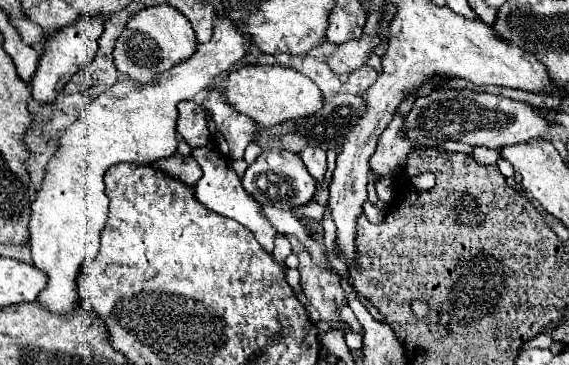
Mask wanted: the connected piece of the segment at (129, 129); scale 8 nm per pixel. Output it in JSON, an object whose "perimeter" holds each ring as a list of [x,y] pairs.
{"perimeter":[[[220,20],[220,24],[214,28],[212,38],[200,44],[192,58],[164,72],[164,82],[136,84],[136,80],[124,78],[116,82],[112,88],[108,88],[106,92],[102,92],[96,100],[92,100],[92,104],[88,104],[82,110],[78,120],[62,132],[58,140],[58,150],[46,166],[42,188],[36,194],[36,200],[32,204],[32,220],[30,220],[32,262],[38,270],[42,270],[48,276],[48,286],[40,292],[36,300],[40,306],[44,306],[46,310],[54,314],[68,314],[68,312],[76,312],[76,308],[82,304],[78,296],[78,276],[80,276],[82,264],[98,254],[100,236],[102,236],[100,232],[104,230],[104,224],[108,220],[110,200],[104,194],[104,180],[102,180],[106,170],[120,162],[142,166],[142,164],[152,164],[156,160],[172,156],[178,146],[176,106],[184,100],[192,100],[200,90],[208,88],[216,76],[236,66],[244,54],[246,54],[246,36],[236,32],[232,24],[228,24],[228,20]]]}

